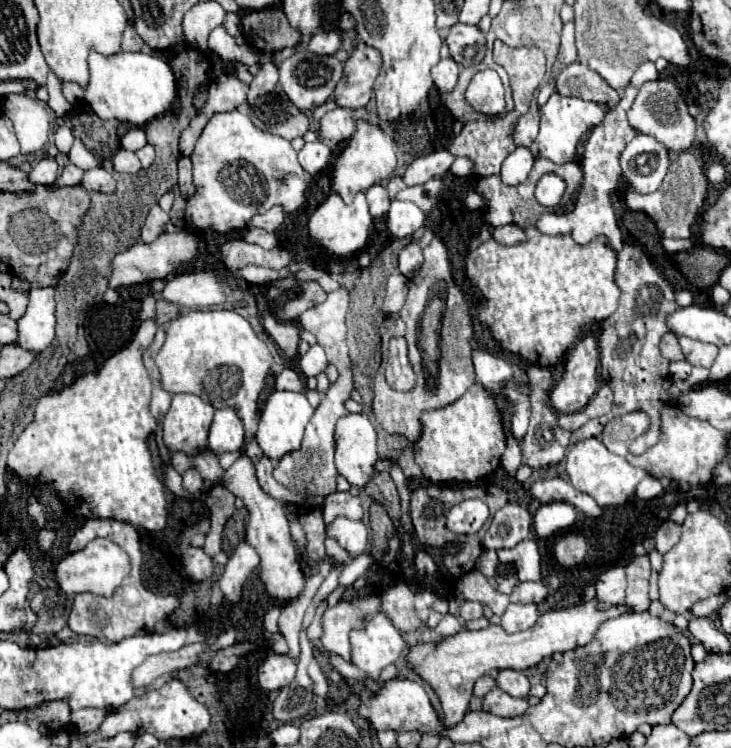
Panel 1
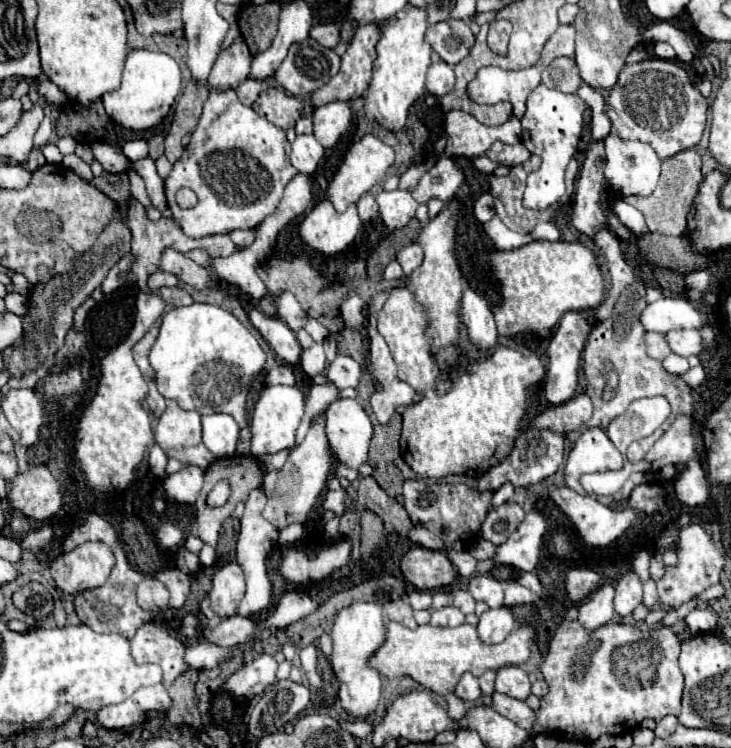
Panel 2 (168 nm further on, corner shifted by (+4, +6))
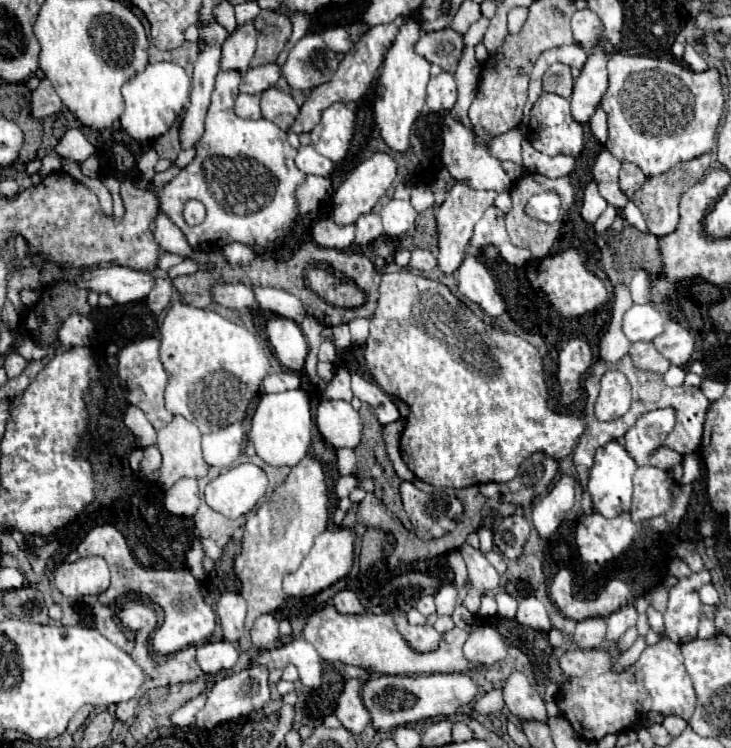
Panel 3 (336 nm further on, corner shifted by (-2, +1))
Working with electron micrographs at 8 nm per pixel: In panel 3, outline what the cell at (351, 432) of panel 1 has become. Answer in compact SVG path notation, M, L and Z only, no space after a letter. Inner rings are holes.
M344 400L320 402L316 410L316 424L326 442L332 444L336 450L340 448L356 450L362 440L364 426L358 410L354 410L350 402Z

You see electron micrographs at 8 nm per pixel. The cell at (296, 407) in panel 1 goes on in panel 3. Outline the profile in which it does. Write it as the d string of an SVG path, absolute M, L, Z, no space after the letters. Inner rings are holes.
M288 390L280 394L264 394L252 418L252 430L248 434L256 448L256 454L272 466L296 466L308 452L312 430L310 399L304 390Z

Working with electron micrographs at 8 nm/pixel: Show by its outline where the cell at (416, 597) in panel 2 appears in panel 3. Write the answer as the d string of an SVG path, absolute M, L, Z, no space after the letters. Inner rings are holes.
M426 596L426 598L420 598L418 604L416 604L416 610L424 616L430 616L436 612L436 606L434 606L434 596Z

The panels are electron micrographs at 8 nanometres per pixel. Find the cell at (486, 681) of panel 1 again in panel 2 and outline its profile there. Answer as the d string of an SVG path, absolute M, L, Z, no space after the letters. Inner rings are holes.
M464 673L462 679L458 681L454 693L464 699L464 701L474 701L478 699L482 693L480 693L480 685L478 685L478 677L474 677L472 673Z

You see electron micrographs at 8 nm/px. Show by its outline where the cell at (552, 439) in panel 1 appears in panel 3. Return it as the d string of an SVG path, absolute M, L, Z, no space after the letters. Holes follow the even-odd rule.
M536 452L528 458L528 462L522 462L512 482L502 482L502 484L488 482L480 486L480 492L492 500L530 506L530 502L548 488L556 472L558 472L558 460L544 452Z

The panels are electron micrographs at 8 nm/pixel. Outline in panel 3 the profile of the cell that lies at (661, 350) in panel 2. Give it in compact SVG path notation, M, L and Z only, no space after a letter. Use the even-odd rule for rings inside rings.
M634 342L630 346L630 356L634 360L634 366L642 370L652 370L664 374L670 366L670 362L656 350L652 342Z

